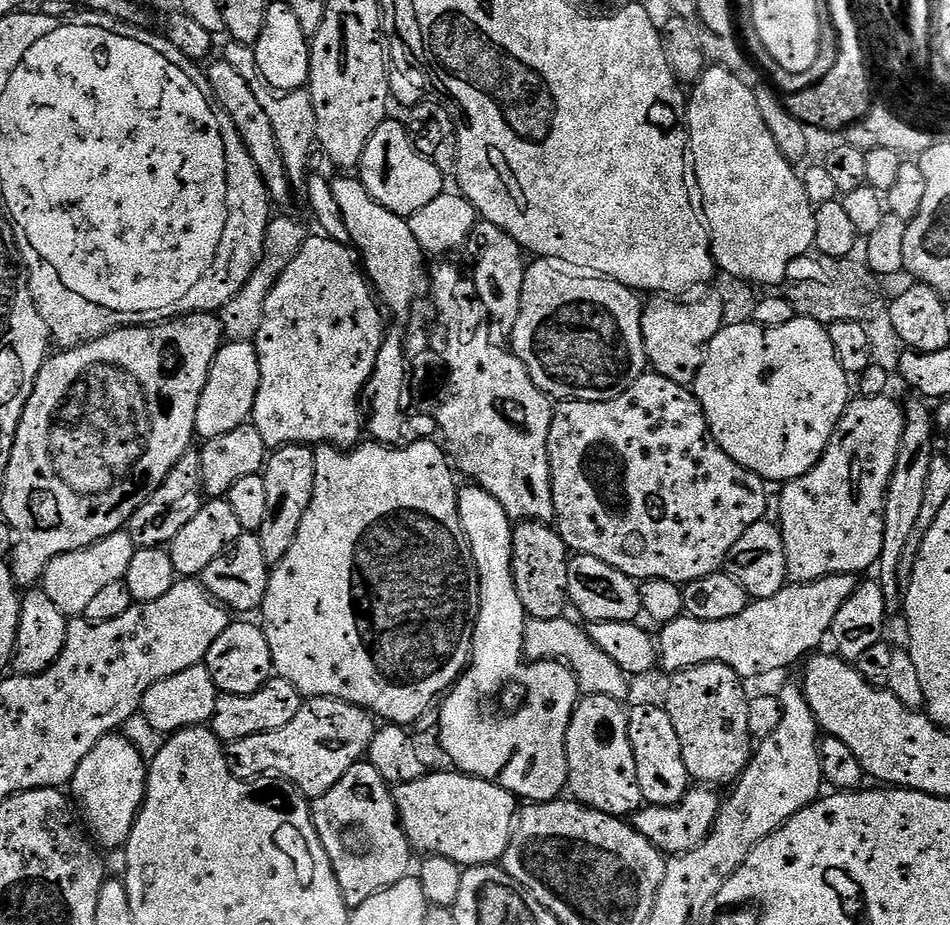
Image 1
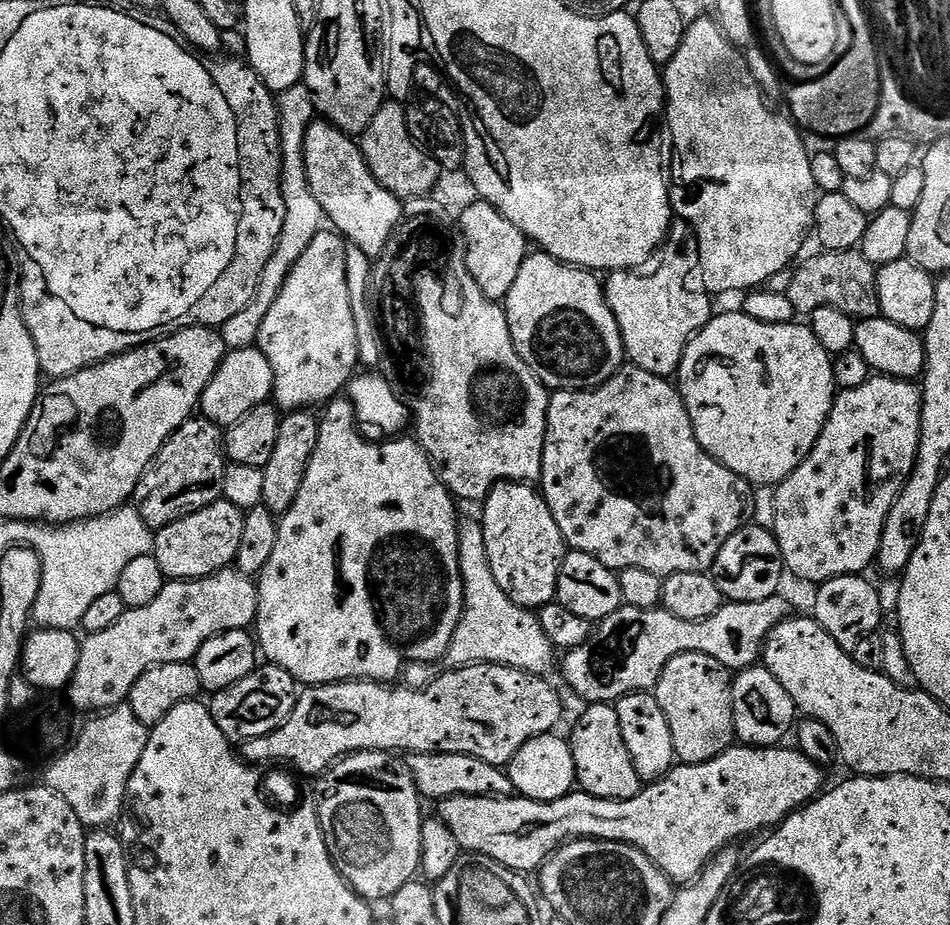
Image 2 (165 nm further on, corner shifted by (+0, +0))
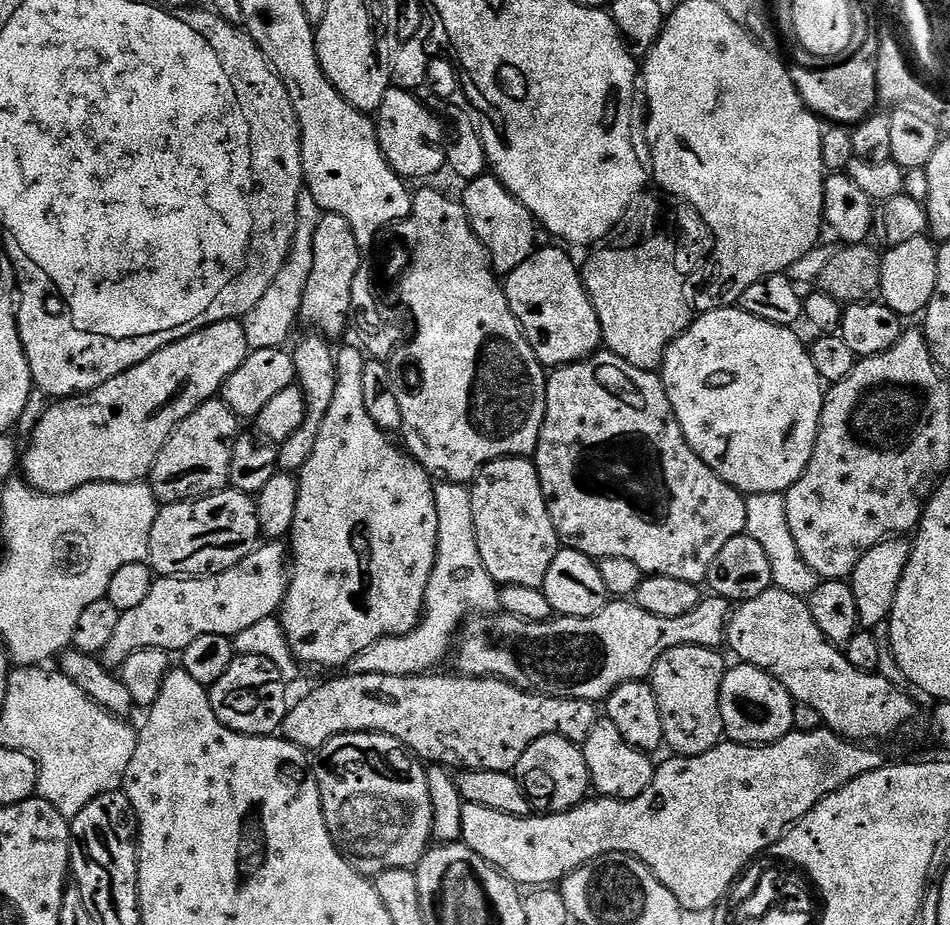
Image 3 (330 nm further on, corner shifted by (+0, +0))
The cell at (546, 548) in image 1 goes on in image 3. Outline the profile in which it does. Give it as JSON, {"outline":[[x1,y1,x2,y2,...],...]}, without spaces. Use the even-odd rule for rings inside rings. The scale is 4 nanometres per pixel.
{"outline":[[507,456,490,462,471,481,472,509,474,510,474,534,478,538,478,554,490,574,500,586,526,586,543,589,546,570,562,547,546,498,542,494,542,482,538,478,535,463,527,456]]}

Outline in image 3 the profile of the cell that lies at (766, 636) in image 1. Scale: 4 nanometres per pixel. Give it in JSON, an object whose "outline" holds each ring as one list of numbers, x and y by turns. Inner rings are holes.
{"outline":[[715,594,705,595,700,604,694,606,690,614,682,614,682,618,658,618,658,614,650,614,624,598,613,599,597,616,590,618,562,616,532,624,507,614,478,614,469,619,458,633,454,652,455,671,462,676,491,676,513,684,524,692,535,692,537,696,604,702,612,691,626,682,647,681,658,658,670,650,687,644,699,648,723,649,729,619,729,601]]}

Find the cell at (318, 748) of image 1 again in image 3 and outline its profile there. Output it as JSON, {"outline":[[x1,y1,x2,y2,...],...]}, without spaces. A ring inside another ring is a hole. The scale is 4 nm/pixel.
{"outline":[[340,674,337,680,328,680,293,703,282,725,283,739,305,750,319,750,334,738,351,732,381,732,403,744,413,756,432,766,449,770,498,770,512,772,526,754,526,750,543,736,564,736,573,742,582,742,596,724,597,705,591,700,563,700,553,696,537,696,524,692,504,680,491,676,383,676]]}

